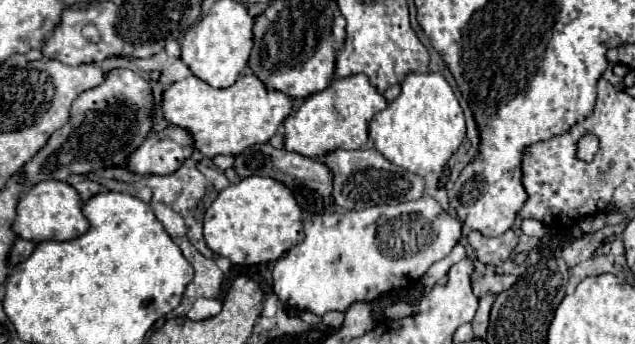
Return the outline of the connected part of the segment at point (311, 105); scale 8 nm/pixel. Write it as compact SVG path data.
M357 73L349 77L335 77L333 83L313 93L305 103L287 117L285 121L285 149L301 153L305 157L321 157L335 149L367 149L369 143L369 121L377 111L387 107L387 99L371 85L367 75Z

